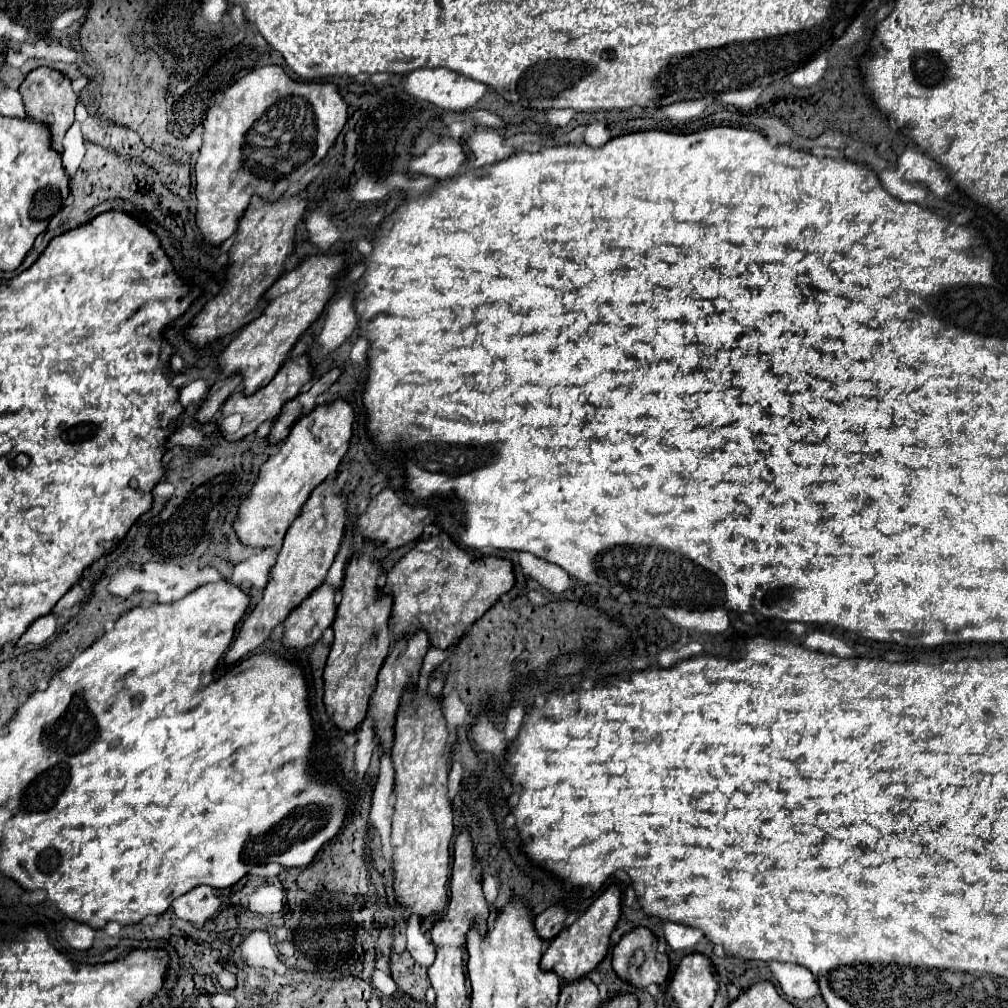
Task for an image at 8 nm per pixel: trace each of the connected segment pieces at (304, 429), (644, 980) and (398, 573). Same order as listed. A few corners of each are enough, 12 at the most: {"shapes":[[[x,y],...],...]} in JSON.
{"shapes":[[[346,399],[298,419],[240,505],[234,531],[280,547],[352,439]],[[648,927],[626,933],[614,971],[636,987],[662,985],[670,959]],[[448,533],[388,573],[394,635],[446,649],[514,587]]]}

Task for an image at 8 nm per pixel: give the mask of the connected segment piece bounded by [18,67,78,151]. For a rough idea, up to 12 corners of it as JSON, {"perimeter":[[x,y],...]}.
{"perimeter":[[50,67],[26,75],[26,117],[48,125],[54,149],[74,123],[78,95]]}

